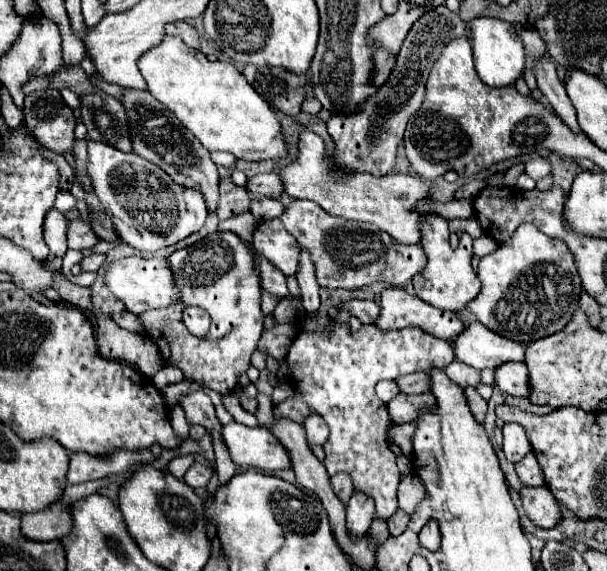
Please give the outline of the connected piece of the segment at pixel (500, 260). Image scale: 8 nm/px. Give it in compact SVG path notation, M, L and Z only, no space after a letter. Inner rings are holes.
M521 224L509 242L501 244L495 252L483 256L479 266L479 278L483 284L481 292L473 302L469 302L467 310L475 314L483 326L489 326L489 330L499 332L505 338L513 338L523 346L563 330L571 320L581 294L581 280L565 242L545 236L533 224Z

